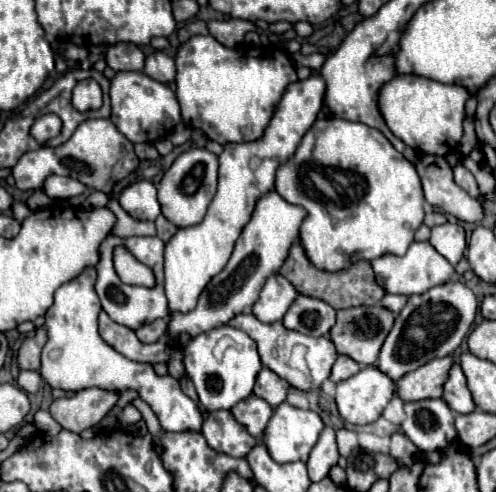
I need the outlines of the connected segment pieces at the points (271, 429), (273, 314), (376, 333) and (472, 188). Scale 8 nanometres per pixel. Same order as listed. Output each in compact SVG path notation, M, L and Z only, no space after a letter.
M282 402L280 406L274 408L274 414L270 418L270 422L264 428L264 434L260 438L260 442L268 448L268 454L272 456L272 460L276 460L278 464L286 464L286 462L306 462L310 456L310 450L314 448L320 432L322 432L324 424L320 420L320 416L312 410L300 410L296 406L290 406L288 402Z
M274 274L266 280L266 284L260 290L260 298L254 304L254 316L264 322L264 324L272 324L284 318L284 314L288 312L292 300L296 300L298 292L294 290L294 286L280 274Z
M358 306L358 308L346 308L338 312L338 320L332 326L330 332L330 340L334 342L338 354L346 354L352 360L356 360L358 364L376 364L378 360L378 352L382 348L384 338L388 336L388 332L392 330L394 324L394 314L390 310L386 310L384 306Z
M458 164L458 166L454 168L454 180L456 180L456 184L458 184L460 188L464 188L470 196L480 198L480 190L478 190L476 178L474 178L462 164Z

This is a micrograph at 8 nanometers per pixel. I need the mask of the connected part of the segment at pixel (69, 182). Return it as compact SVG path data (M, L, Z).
M48 176L46 182L42 184L42 192L52 198L52 200L66 200L66 198L74 198L80 196L86 190L84 184L80 184L78 180L70 178L70 176Z

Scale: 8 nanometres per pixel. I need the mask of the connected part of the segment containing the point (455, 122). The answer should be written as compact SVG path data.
M400 74L392 78L388 84L382 86L378 106L388 124L388 128L410 148L446 156L448 152L456 150L462 138L462 122L464 122L464 104L468 100L468 90L462 86L448 86L424 76L416 74Z

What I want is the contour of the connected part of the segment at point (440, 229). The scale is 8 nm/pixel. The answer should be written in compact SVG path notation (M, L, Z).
M440 224L432 228L430 244L452 264L456 266L466 250L466 234L460 224Z

